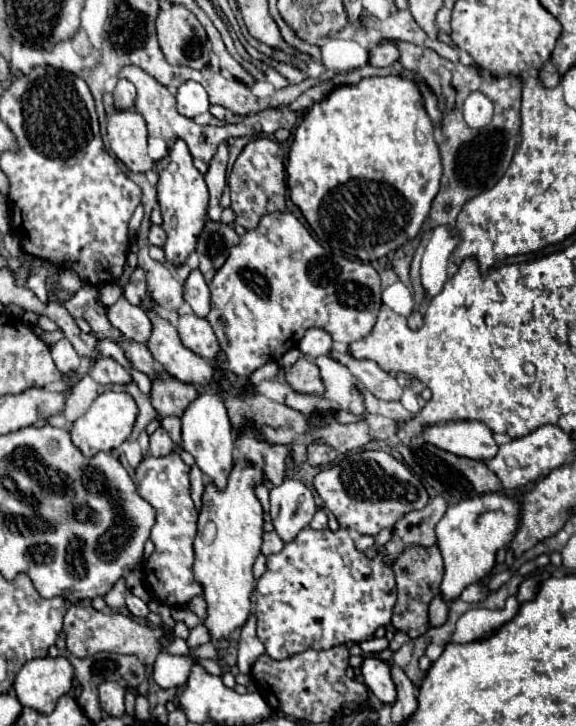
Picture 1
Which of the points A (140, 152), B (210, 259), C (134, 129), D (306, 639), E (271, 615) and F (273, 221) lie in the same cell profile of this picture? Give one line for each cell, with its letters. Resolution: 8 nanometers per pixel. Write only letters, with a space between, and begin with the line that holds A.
A C
B
D E
F

